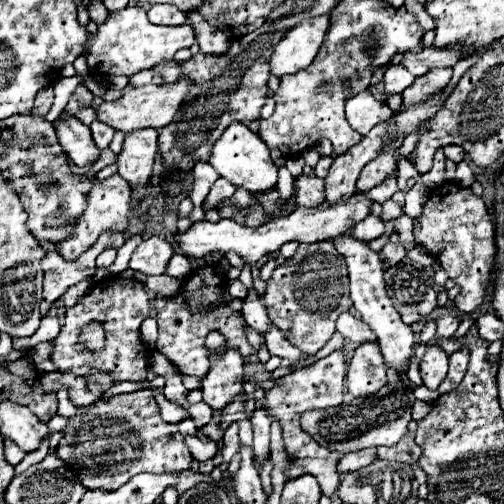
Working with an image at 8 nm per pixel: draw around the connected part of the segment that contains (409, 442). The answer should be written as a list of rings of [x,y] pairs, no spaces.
[[[407,434],[403,436],[403,440],[391,448],[377,448],[377,456],[381,460],[395,460],[395,462],[405,462],[405,464],[413,464],[419,460],[421,456],[421,448],[415,444],[415,436]]]

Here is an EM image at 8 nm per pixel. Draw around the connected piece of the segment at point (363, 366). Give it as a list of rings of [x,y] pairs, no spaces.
[[[363,342],[355,348],[347,368],[347,388],[357,396],[371,396],[387,384],[385,364],[375,342]]]

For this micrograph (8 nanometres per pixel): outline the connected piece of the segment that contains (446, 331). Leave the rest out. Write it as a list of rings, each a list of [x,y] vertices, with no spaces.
[[[443,316],[437,320],[437,336],[451,338],[459,326],[459,320],[455,316]]]

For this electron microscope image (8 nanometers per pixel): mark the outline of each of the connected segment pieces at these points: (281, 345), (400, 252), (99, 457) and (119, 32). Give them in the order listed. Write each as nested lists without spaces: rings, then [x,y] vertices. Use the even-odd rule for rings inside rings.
[[[269,324],[269,328],[267,328],[267,332],[263,334],[263,338],[265,338],[265,346],[267,346],[267,350],[269,350],[271,354],[277,354],[277,356],[287,358],[287,360],[291,360],[291,362],[305,358],[305,354],[303,354],[303,352],[299,354],[297,348],[293,348],[293,346],[285,340],[285,336],[281,334],[281,330],[279,330],[277,326],[273,326],[273,324]]]
[[[397,242],[397,244],[385,244],[383,250],[381,250],[381,254],[383,254],[383,264],[385,266],[393,266],[393,264],[401,262],[407,252],[405,252],[403,244]]]
[[[139,390],[135,394],[127,394],[121,398],[123,402],[129,402],[129,410],[125,416],[117,416],[121,420],[115,420],[115,410],[111,410],[109,416],[109,438],[95,438],[95,442],[89,444],[89,414],[87,418],[81,418],[81,412],[71,418],[67,428],[63,430],[65,436],[59,442],[59,456],[67,460],[67,466],[79,476],[81,484],[87,488],[103,488],[103,490],[115,490],[117,486],[125,484],[131,476],[139,472],[177,472],[191,466],[191,452],[183,442],[183,436],[177,430],[177,424],[167,424],[161,420],[159,408],[151,394],[147,390]],[[139,396],[139,398],[131,398]],[[83,442],[83,448],[69,448],[71,444]]]
[[[127,6],[119,12],[111,12],[107,22],[99,24],[99,32],[95,36],[89,36],[85,44],[85,52],[89,54],[87,66],[91,72],[103,72],[107,76],[117,76],[117,74],[131,76],[163,60],[173,60],[177,50],[189,48],[193,42],[195,42],[195,32],[191,24],[155,26],[147,20],[145,10],[137,6]]]

